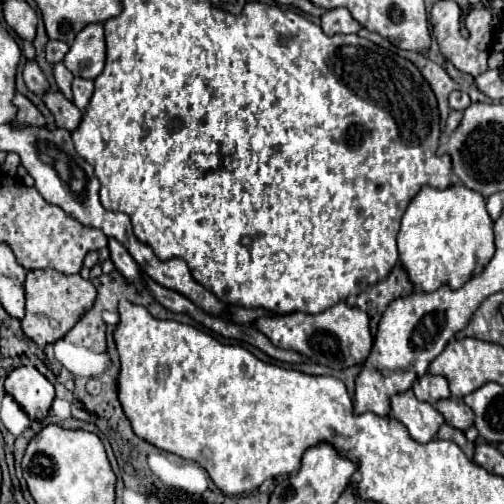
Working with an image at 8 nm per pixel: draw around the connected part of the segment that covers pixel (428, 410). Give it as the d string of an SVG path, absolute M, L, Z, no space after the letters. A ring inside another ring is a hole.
M412 390L394 394L392 416L408 428L410 436L416 442L422 442L422 444L434 440L438 428L444 424L442 414L438 414L438 410L432 404L420 402Z

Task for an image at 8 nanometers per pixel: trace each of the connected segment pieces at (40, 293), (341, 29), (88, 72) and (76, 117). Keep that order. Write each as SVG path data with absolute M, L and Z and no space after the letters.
M30 270L26 276L26 316L22 320L24 334L34 340L38 346L54 344L68 334L68 330L94 306L96 288L90 280L84 280L80 274L66 276L58 270Z
M346 8L328 10L320 20L322 20L320 26L328 36L334 36L334 34L356 34L362 28Z
M90 24L90 26L84 26L74 38L74 42L70 44L64 64L74 76L94 80L102 72L104 60L106 60L104 26Z
M48 90L46 94L42 94L42 100L48 106L48 110L52 112L52 116L60 128L66 128L72 132L78 126L82 112L78 110L78 106L74 106L74 102L66 100L66 96L60 90L56 90L56 92Z

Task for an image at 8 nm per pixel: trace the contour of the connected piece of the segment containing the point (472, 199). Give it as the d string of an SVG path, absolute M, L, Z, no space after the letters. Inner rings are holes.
M452 184L440 192L426 192L422 188L412 202L408 204L404 218L402 218L402 228L398 232L398 252L400 252L400 262L408 270L410 280L414 282L416 288L424 292L438 290L442 284L448 284L450 288L460 288L464 282L468 282L472 276L476 276L494 256L494 220L490 218L486 210L486 198L462 184Z

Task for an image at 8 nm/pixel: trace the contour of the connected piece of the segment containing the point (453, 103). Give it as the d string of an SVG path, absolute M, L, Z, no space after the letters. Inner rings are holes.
M456 90L456 92L450 94L450 108L454 108L454 110L464 110L464 108L468 108L468 106L470 106L470 96L468 96L466 92Z

